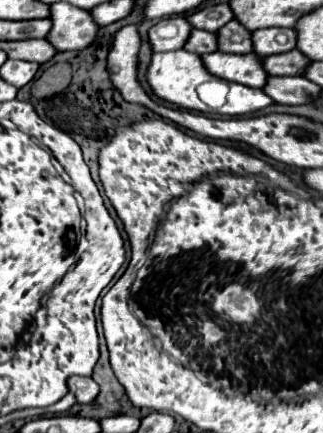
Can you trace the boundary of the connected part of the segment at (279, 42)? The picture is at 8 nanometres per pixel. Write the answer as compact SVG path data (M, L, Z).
M265 28L253 32L253 46L259 56L273 56L297 48L297 32L291 28Z

